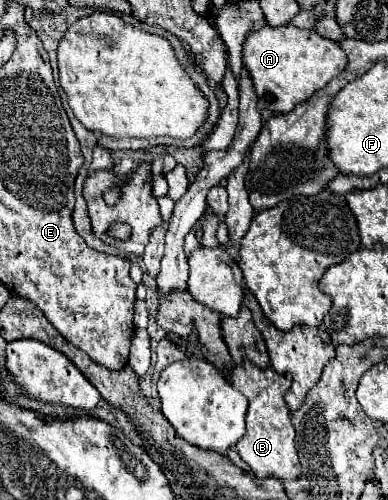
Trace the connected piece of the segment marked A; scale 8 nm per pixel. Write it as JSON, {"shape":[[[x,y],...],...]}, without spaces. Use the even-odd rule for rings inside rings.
{"shape":[[[292,24],[278,28],[262,26],[258,32],[250,32],[244,42],[242,60],[254,80],[254,88],[262,104],[260,108],[270,110],[272,114],[294,110],[296,104],[306,102],[316,90],[322,90],[348,64],[338,42],[324,38],[314,30],[300,30]]]}

